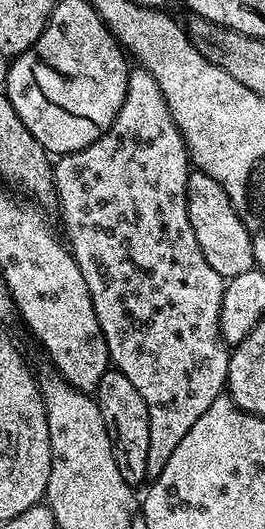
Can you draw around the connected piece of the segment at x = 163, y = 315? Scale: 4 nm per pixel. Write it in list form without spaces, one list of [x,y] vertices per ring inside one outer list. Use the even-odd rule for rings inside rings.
[[[135,67],[127,75],[127,94],[121,107],[117,111],[111,124],[104,129],[96,141],[91,141],[83,149],[72,153],[64,153],[54,162],[53,177],[55,173],[55,193],[59,196],[59,209],[63,212],[63,229],[67,232],[66,244],[75,257],[77,267],[81,267],[81,275],[85,275],[85,283],[89,287],[89,295],[93,299],[93,311],[97,315],[97,323],[101,323],[101,331],[105,335],[107,356],[110,364],[141,391],[141,399],[145,399],[145,407],[149,411],[149,448],[148,462],[146,463],[147,476],[154,480],[164,470],[169,456],[177,451],[177,443],[189,435],[189,427],[213,407],[213,403],[224,392],[227,384],[227,358],[228,346],[225,344],[219,331],[219,312],[223,302],[223,287],[225,278],[217,275],[213,267],[205,259],[201,247],[197,243],[197,235],[193,235],[193,227],[189,223],[187,214],[187,178],[189,176],[189,154],[187,144],[179,129],[175,126],[173,115],[161,95],[161,87],[153,79],[153,75],[142,67]]]

